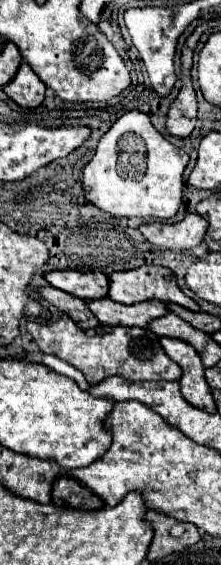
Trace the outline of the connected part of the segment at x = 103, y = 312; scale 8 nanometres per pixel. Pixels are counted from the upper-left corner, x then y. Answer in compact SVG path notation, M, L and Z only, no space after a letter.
M105 299L89 301L89 309L101 321L101 325L121 325L121 327L147 327L153 319L159 319L169 313L163 301L145 301L139 305L121 305Z

